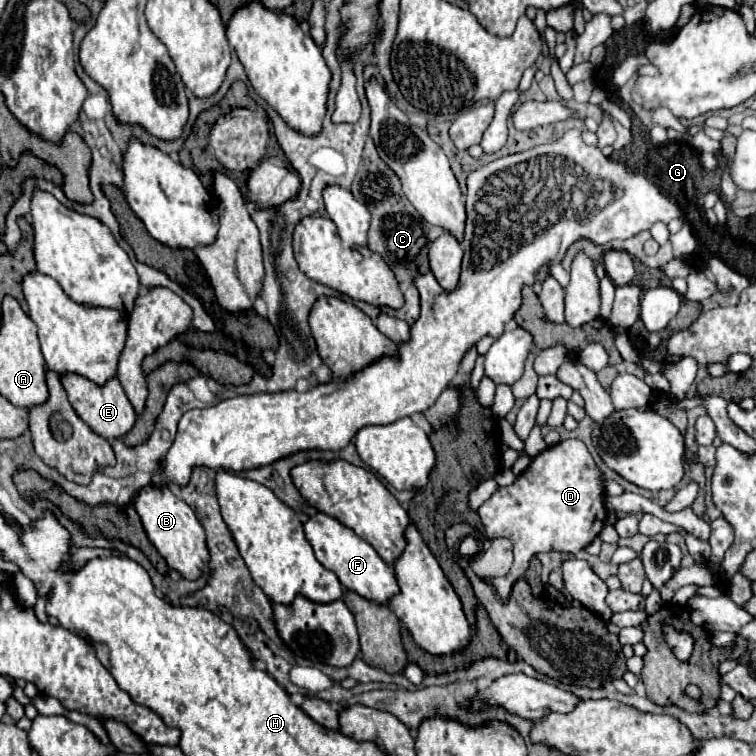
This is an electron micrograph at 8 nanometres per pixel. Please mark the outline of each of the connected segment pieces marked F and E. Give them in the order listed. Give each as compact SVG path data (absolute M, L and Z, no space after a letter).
M316 511L304 523L304 531L306 531L306 539L314 547L316 559L326 569L334 571L346 589L352 589L358 595L378 603L388 603L388 599L398 593L398 583L396 583L392 567L382 561L382 557L372 549L370 543L360 539L352 529L342 525L338 519Z
M72 373L72 377L60 377L60 381L68 393L68 399L70 399L74 411L98 435L102 435L106 439L118 439L118 437L126 435L128 429L132 429L132 425L136 421L136 411L132 409L132 403L128 401L120 381L116 377L112 377L112 381L108 381L108 385L92 385L92 381L84 381L84 377L76 377L76 373Z

